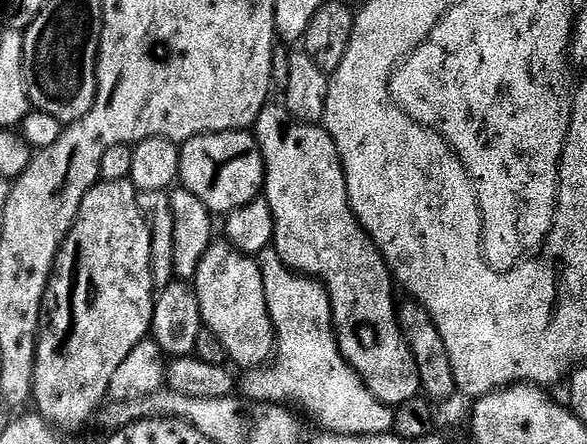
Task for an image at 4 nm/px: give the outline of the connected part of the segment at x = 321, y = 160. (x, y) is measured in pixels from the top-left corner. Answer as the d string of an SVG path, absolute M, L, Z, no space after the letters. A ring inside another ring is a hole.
M268 107L261 111L261 115L255 121L253 136L259 143L260 151L263 152L265 200L275 220L273 248L277 251L277 255L281 255L283 262L296 273L314 274L323 288L331 294L331 320L339 326L335 330L335 337L341 343L345 342L348 350L361 348L363 341L371 349L380 345L381 348L387 349L388 355L393 360L399 361L401 372L409 375L417 374L417 363L399 326L397 300L395 301L394 295L391 294L391 285L393 289L391 271L375 242L364 231L351 209L345 171L330 133L322 124L296 121L286 108ZM346 321L351 328L351 338L348 341L346 341L347 333L342 329Z

